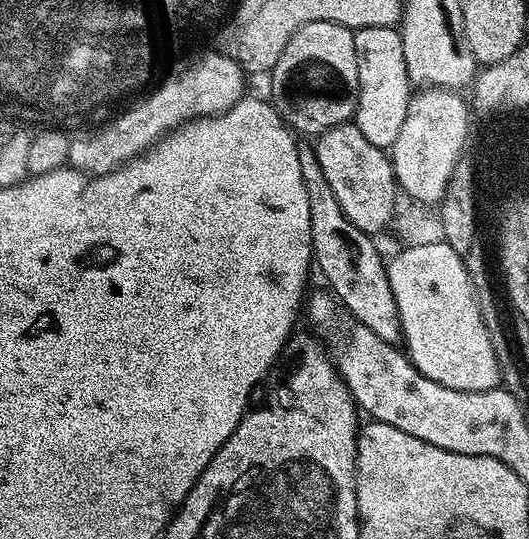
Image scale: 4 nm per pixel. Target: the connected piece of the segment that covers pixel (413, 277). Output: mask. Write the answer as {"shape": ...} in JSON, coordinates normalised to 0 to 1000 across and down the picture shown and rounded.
{"shape":[[[845,451],[822,455],[771,455],[732,482],[739,545],[747,545],[747,568],[754,568],[754,597],[764,651],[773,670],[815,709],[853,716],[853,724],[928,724],[949,711],[943,672],[928,646],[928,629],[913,605],[900,566],[904,544],[879,497],[875,475]]]}

